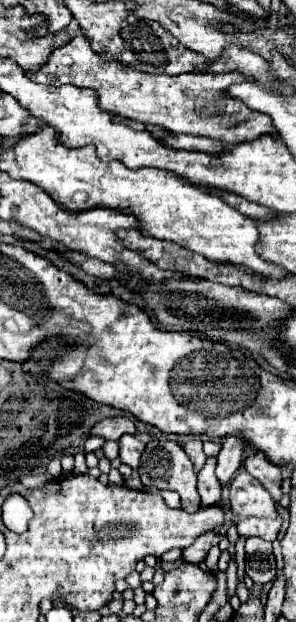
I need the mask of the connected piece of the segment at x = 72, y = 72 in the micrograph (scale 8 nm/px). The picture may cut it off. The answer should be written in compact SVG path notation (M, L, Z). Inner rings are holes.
M76 29L76 35L70 39L70 43L54 49L48 61L38 71L26 71L26 77L36 83L54 87L64 83L76 87L90 87L98 95L100 109L142 123L154 123L172 133L206 135L220 141L224 139L224 143L254 141L264 133L276 135L270 117L248 109L240 101L226 97L228 85L232 85L234 81L242 81L238 73L142 73L118 61L108 61L100 53L92 51L90 39L86 35L80 35L80 29Z

